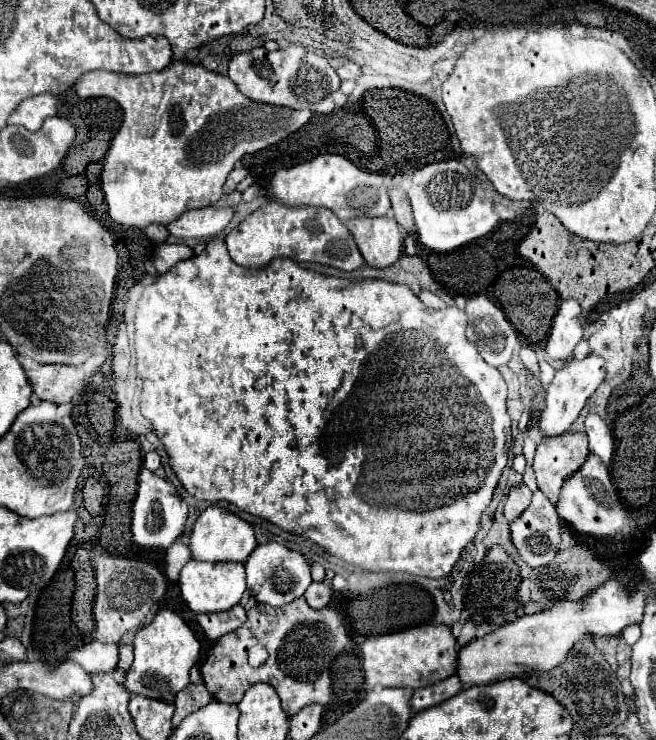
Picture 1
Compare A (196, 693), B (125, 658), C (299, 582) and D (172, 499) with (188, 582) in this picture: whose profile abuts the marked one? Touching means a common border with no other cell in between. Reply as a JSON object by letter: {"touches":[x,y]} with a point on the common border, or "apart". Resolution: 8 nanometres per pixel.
{"A":"apart","B":"apart","C":{"touches":[245,575]},"D":"apart"}

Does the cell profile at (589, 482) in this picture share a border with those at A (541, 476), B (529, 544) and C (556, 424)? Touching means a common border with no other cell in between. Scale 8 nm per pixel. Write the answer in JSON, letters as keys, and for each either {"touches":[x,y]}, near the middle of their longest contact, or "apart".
{"A":{"touches":[569,477]},"B":{"touches":[557,511]},"C":"apart"}

